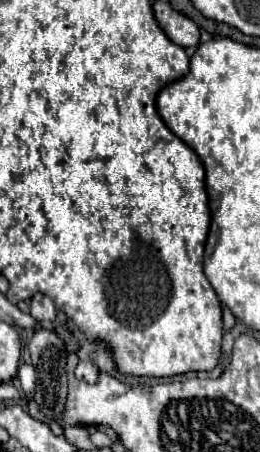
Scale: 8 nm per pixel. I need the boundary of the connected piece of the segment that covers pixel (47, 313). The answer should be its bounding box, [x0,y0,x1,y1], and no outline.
[29,293,57,323]

